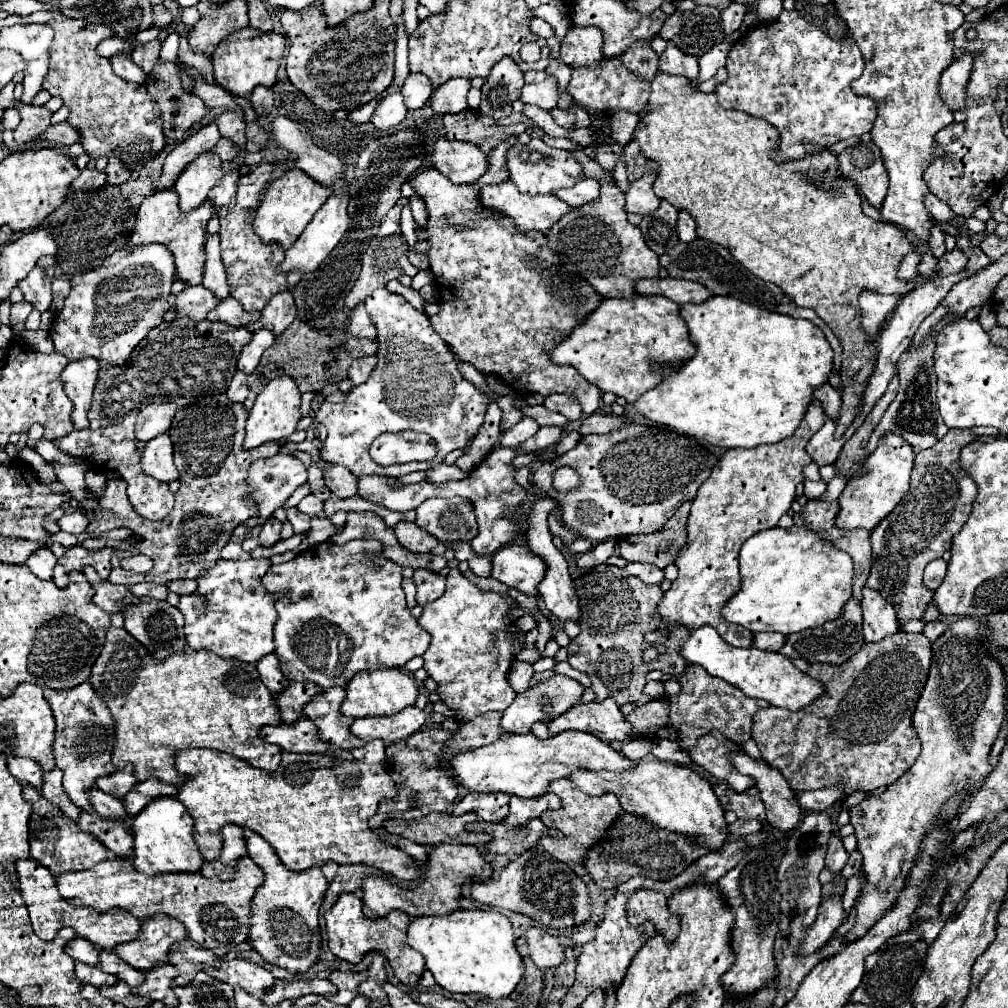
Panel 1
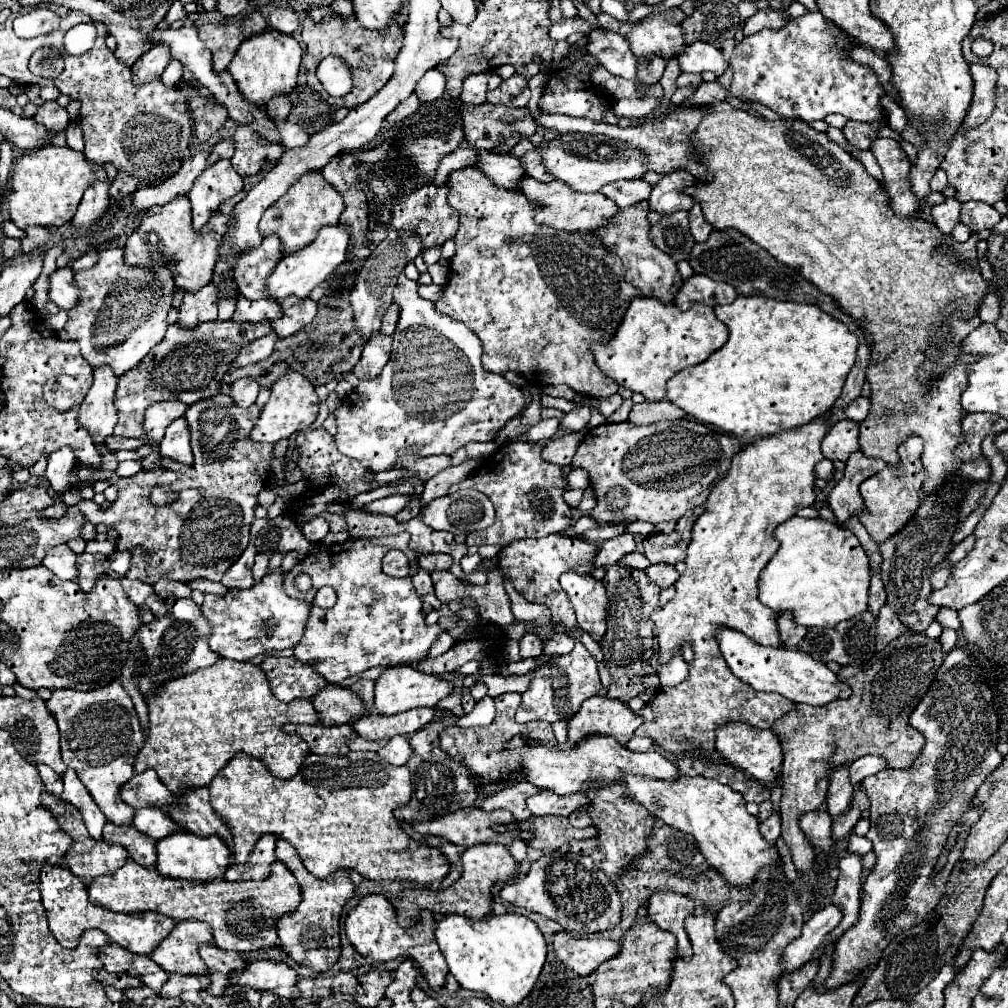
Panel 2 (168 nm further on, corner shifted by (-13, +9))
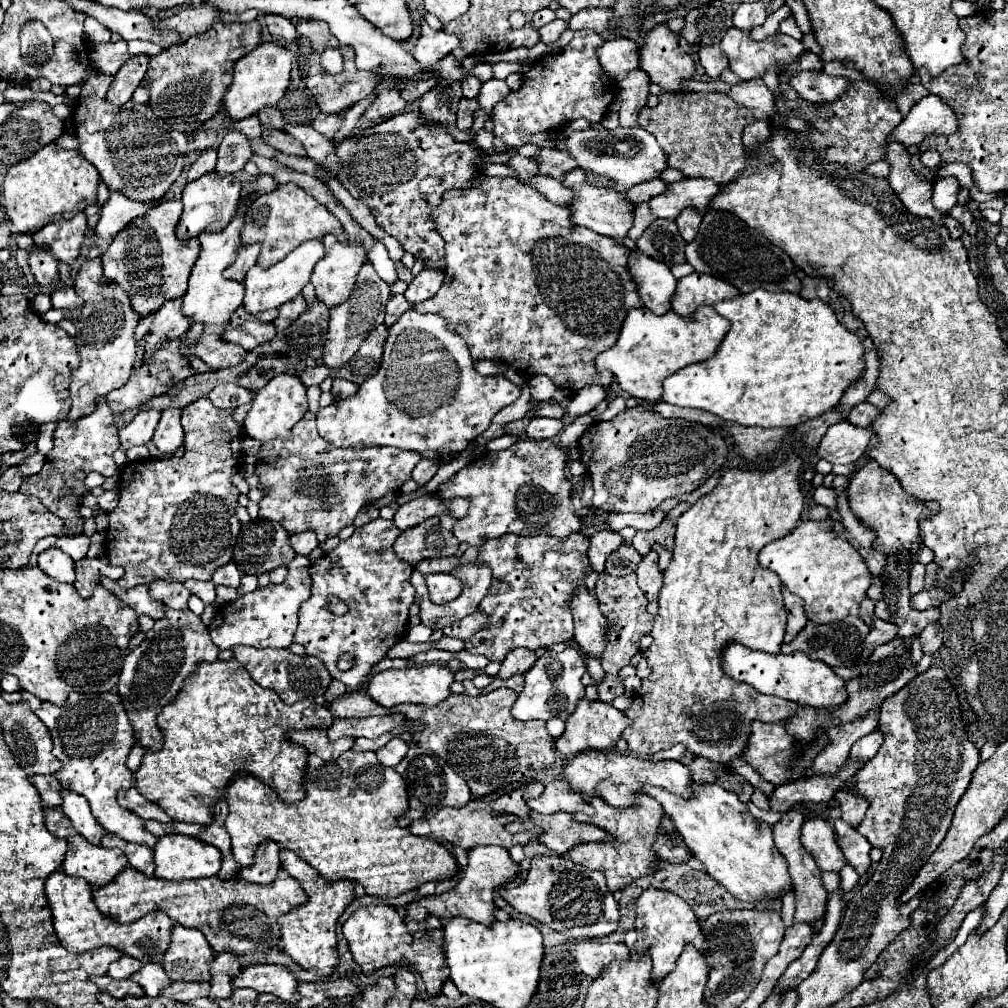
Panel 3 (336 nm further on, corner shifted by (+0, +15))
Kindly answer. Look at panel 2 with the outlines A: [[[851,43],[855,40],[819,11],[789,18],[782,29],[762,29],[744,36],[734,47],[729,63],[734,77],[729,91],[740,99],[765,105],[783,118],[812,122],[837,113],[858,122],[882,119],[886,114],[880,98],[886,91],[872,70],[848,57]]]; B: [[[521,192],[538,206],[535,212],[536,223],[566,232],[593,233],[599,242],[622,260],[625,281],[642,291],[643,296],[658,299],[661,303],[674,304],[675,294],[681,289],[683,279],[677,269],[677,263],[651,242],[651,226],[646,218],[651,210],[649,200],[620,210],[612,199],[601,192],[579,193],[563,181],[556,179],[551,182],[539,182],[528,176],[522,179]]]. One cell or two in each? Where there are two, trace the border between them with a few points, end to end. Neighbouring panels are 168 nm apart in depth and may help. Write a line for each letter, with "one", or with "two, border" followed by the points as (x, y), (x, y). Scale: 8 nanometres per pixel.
A: one
B: two, border (620, 211), (603, 226), (591, 232)

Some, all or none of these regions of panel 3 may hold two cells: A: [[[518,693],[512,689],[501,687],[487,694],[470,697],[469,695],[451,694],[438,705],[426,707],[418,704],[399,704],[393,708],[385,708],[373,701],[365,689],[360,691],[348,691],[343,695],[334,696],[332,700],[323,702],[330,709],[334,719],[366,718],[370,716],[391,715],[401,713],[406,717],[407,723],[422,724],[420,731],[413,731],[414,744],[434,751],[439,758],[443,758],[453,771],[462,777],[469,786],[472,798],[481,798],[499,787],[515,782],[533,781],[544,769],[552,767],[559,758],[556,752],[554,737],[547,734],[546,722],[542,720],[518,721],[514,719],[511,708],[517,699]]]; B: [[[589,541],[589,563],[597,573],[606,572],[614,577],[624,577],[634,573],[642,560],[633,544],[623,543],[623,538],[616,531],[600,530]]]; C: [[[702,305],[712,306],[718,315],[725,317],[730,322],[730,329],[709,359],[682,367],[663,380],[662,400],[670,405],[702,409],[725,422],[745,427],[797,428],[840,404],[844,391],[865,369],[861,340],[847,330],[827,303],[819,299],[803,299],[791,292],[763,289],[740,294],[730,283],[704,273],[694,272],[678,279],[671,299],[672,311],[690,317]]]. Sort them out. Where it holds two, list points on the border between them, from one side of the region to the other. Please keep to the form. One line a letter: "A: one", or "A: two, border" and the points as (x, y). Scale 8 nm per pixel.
A: one
B: two, border (622, 542), (604, 562), (604, 571)
C: two, border (739, 293), (733, 298), (718, 300), (712, 306)

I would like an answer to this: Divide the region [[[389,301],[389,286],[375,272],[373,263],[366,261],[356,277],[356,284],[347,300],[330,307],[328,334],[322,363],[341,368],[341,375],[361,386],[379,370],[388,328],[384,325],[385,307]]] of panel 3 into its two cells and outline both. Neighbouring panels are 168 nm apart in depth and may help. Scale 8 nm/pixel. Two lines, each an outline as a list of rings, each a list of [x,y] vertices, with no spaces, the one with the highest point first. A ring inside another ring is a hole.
[[[366,261],[356,277],[356,284],[347,300],[340,305],[330,307],[328,334],[323,351],[322,363],[330,368],[341,368],[360,348],[369,332],[378,325],[384,324],[385,307],[389,301],[389,286],[375,272],[373,263]]]
[[[384,324],[372,329],[369,336],[361,343],[360,348],[349,359],[348,364],[341,367],[339,373],[345,377],[344,379],[361,386],[364,381],[377,373],[387,336],[388,328]]]

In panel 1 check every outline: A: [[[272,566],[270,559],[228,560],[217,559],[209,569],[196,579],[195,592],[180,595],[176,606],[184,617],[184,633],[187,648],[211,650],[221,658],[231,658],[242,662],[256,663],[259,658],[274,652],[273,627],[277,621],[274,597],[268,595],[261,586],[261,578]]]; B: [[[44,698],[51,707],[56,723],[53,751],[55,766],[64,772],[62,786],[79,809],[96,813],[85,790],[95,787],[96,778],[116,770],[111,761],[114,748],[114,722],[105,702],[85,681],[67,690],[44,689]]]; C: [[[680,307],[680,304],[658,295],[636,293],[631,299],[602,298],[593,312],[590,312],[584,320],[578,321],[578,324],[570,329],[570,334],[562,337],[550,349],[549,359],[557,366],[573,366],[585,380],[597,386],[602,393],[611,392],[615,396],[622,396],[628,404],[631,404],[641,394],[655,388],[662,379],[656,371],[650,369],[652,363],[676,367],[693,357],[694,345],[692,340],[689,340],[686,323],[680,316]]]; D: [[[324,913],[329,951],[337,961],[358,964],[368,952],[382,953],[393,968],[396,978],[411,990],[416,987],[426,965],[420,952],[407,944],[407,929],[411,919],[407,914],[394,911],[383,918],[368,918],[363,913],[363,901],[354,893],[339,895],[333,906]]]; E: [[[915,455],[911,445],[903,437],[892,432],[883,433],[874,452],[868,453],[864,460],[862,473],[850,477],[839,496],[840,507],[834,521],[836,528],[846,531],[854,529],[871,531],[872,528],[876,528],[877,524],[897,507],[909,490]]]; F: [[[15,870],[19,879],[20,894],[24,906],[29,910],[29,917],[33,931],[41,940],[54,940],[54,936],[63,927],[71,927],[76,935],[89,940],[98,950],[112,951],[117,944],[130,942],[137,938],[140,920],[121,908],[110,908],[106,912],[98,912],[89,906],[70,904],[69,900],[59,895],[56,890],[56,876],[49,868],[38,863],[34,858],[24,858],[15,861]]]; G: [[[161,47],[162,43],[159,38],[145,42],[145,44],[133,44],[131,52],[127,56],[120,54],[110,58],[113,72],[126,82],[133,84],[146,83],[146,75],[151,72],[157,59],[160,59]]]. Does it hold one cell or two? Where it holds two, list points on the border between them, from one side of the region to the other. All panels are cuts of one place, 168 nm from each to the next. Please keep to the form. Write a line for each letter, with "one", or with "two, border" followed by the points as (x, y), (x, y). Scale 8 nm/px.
A: one
B: one
C: one
D: one
E: one
F: one
G: two, border (127, 55), (136, 64), (146, 74)

